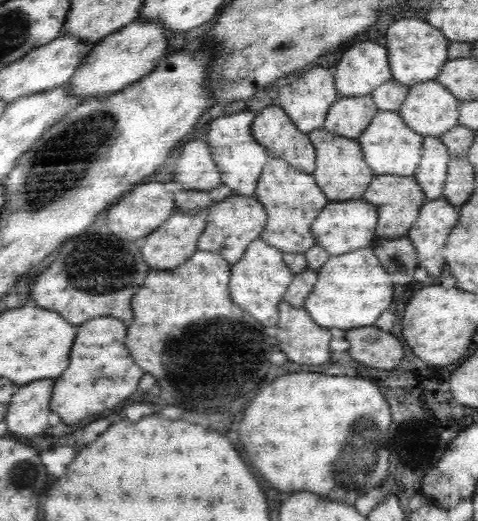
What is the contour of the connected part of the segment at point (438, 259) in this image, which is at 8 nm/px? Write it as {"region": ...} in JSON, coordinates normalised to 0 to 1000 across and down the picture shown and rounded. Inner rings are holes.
{"region":[[[929,378],[895,384],[877,405],[864,436],[851,455],[864,466],[881,512],[897,520],[897,534],[910,528],[918,536],[923,516],[931,512],[927,474],[944,440],[956,432],[960,409]]]}

